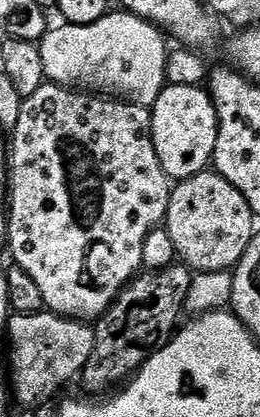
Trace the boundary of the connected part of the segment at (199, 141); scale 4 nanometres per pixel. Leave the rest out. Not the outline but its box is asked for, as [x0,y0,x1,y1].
[150,85,218,181]

